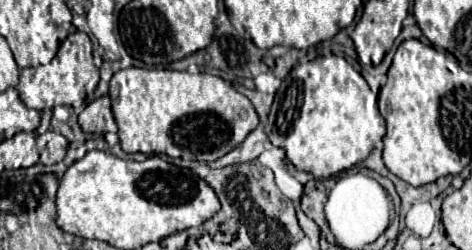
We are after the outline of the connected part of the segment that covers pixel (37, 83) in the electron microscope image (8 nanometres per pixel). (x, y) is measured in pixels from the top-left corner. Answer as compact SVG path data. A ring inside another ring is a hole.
M72 32L60 44L60 50L50 64L38 68L24 68L20 72L20 82L16 90L28 108L44 110L44 108L54 108L58 104L80 108L86 104L88 92L92 92L92 88L96 90L96 86L98 86L98 68L92 62L90 38L84 32Z

